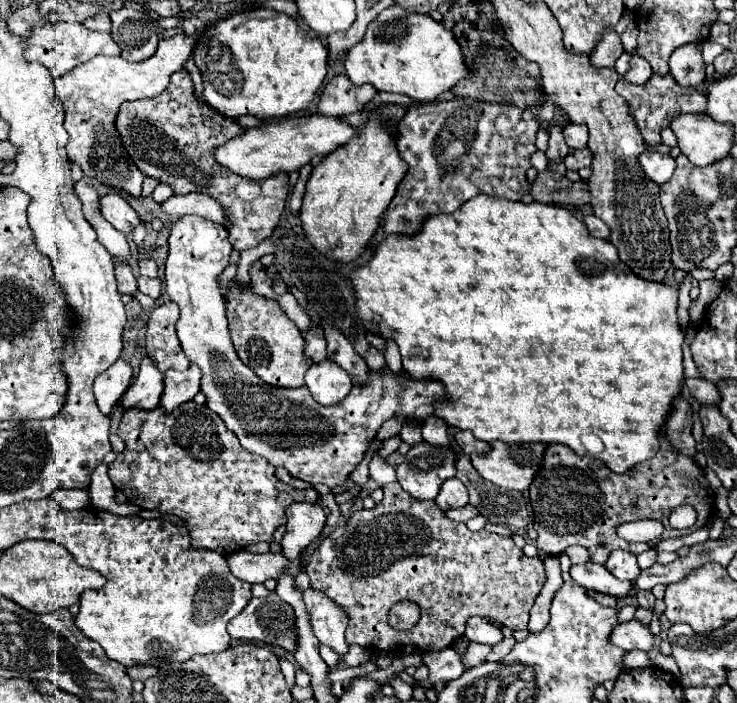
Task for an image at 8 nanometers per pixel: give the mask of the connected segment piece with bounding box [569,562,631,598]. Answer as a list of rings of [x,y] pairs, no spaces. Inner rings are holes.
[[[587,562],[587,564],[581,564],[581,566],[571,566],[569,574],[579,586],[583,586],[587,590],[611,594],[615,598],[623,598],[631,590],[631,582],[617,580],[605,566],[599,566],[595,562]]]

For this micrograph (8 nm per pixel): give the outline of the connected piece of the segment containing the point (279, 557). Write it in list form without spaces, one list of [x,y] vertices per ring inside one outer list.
[[[245,550],[233,552],[231,556],[227,556],[229,562],[229,570],[233,572],[233,576],[237,576],[243,582],[249,584],[257,584],[257,582],[265,582],[267,578],[279,578],[279,574],[283,570],[291,572],[293,576],[297,576],[297,572],[301,572],[301,558],[299,560],[287,560],[283,554],[251,554]]]

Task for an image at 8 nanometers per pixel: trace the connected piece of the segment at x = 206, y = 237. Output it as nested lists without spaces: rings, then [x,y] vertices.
[[[183,216],[171,228],[169,258],[165,264],[167,294],[181,310],[177,336],[185,356],[203,372],[201,392],[207,396],[207,406],[221,416],[245,450],[263,456],[271,466],[281,466],[293,478],[309,484],[325,484],[329,488],[343,486],[365,458],[369,442],[375,440],[383,422],[391,416],[425,420],[433,414],[433,402],[445,400],[443,384],[411,380],[405,374],[399,378],[385,368],[383,372],[369,372],[367,384],[354,385],[353,392],[335,406],[317,404],[305,386],[295,390],[263,384],[255,372],[239,360],[229,338],[225,300],[217,282],[233,250],[227,236],[221,224],[199,216]]]

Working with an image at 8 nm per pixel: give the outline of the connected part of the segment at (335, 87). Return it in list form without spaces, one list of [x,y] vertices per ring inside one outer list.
[[[339,74],[337,78],[331,78],[325,84],[317,102],[317,112],[323,116],[343,116],[359,112],[367,102],[373,100],[375,94],[375,86],[353,86],[345,74]]]

